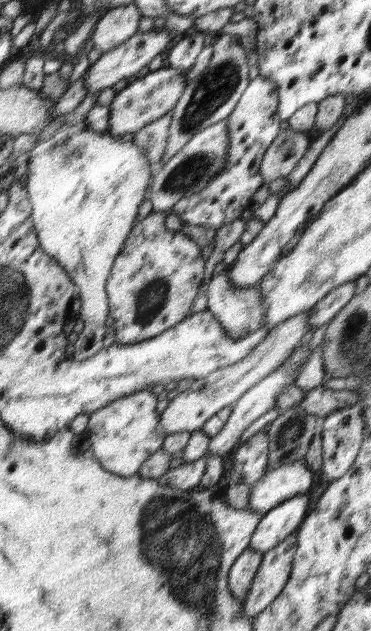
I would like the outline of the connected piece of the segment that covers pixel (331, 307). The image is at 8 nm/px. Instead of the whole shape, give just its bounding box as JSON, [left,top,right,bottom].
[309,280,355,329]

